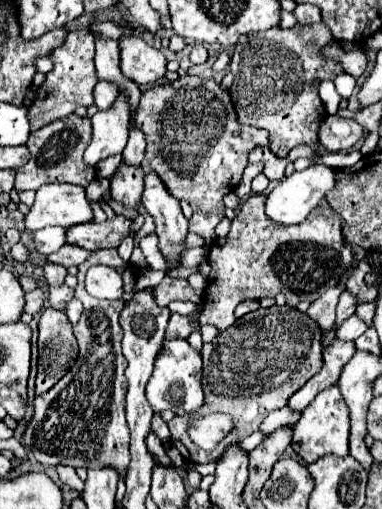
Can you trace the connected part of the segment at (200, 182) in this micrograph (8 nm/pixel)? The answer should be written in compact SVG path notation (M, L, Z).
M183 75L171 83L153 85L151 89L143 89L135 127L139 127L139 131L145 135L145 141L147 141L145 157L141 161L143 171L155 173L175 199L185 199L193 207L189 231L199 233L207 243L213 243L215 227L219 221L225 219L223 197L225 193L231 193L239 185L249 153L255 147L269 145L267 129L239 125L235 117L235 105L231 101L229 91L221 89L217 81L203 79L197 75Z

